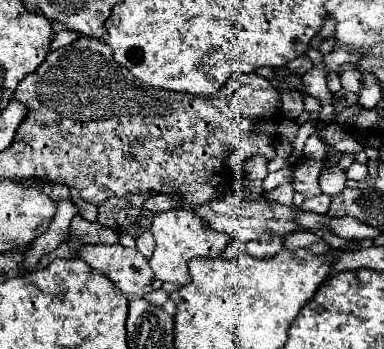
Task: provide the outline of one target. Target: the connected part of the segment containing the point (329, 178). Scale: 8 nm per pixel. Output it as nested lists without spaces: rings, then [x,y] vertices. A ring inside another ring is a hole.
[[[326,163],[326,165],[324,165],[324,171],[322,171],[322,175],[320,175],[322,193],[334,197],[336,193],[340,193],[340,191],[344,189],[344,183],[346,183],[346,173],[344,173],[338,165]]]

